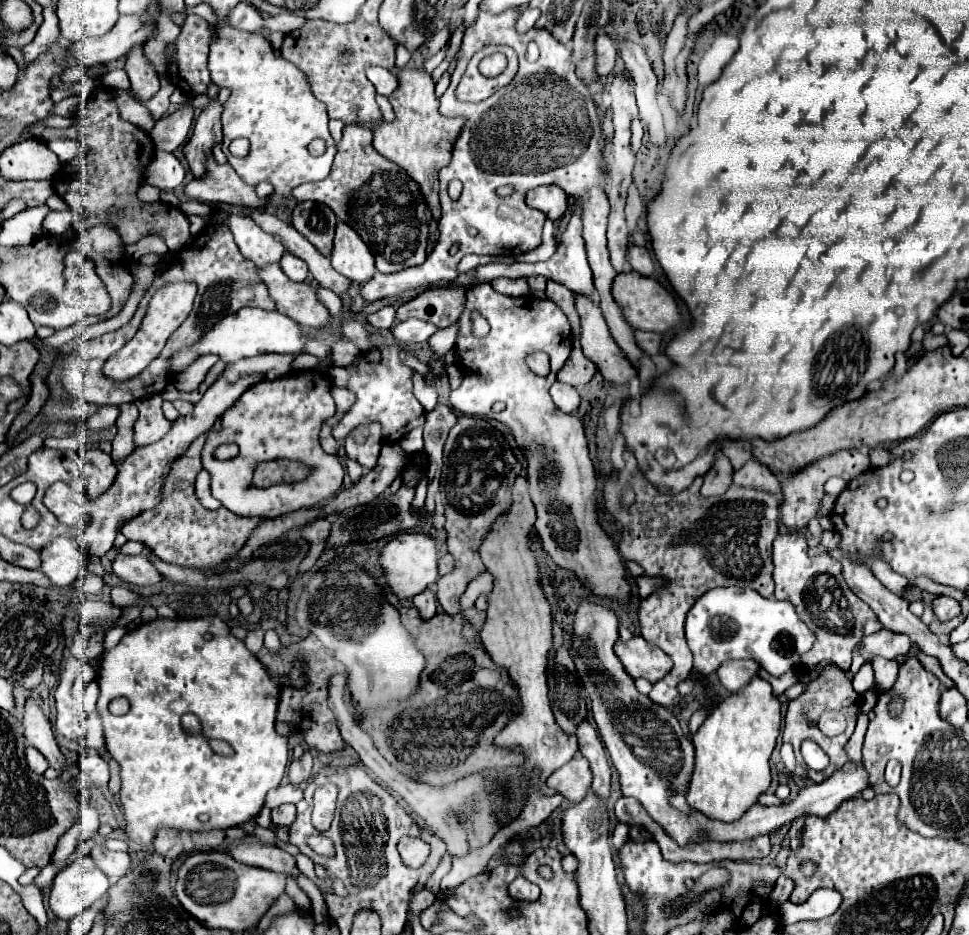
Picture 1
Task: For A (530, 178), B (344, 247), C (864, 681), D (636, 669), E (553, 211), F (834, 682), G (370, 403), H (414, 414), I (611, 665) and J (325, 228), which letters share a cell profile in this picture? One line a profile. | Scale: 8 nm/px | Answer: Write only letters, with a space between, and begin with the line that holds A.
A
B
C
D
E
F
G H
I
J

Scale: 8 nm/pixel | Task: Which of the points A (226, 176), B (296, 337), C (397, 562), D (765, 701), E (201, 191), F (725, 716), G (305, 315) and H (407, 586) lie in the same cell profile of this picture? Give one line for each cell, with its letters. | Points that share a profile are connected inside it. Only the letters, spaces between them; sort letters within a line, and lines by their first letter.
A E
B
C H
D F
G

